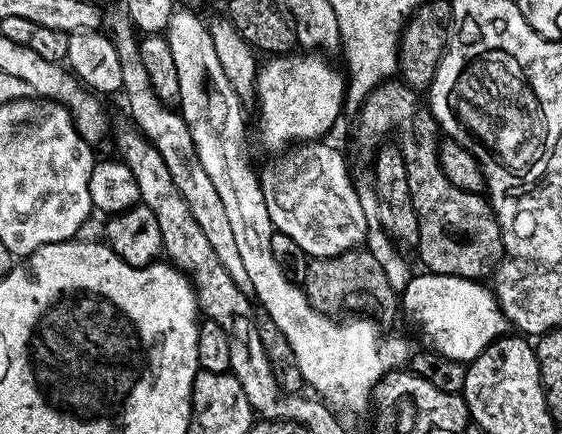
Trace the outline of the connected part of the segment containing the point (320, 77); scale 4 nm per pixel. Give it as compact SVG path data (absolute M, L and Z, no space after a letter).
M305 51L298 55L273 55L257 70L256 100L261 100L261 137L265 141L297 141L293 143L313 143L337 121L337 116L345 109L345 87L347 77L340 68L328 61L328 56L317 51Z

